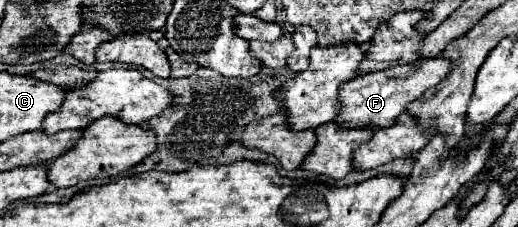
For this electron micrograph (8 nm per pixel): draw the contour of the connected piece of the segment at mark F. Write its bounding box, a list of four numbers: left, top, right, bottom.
[335,57,451,127]

